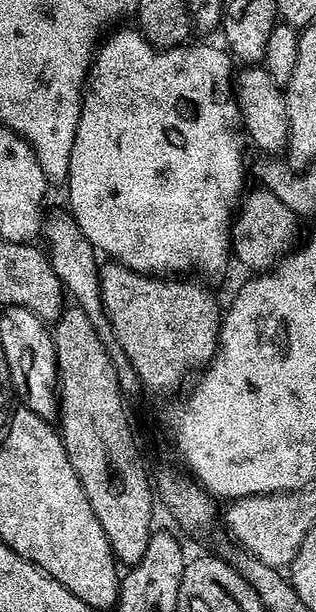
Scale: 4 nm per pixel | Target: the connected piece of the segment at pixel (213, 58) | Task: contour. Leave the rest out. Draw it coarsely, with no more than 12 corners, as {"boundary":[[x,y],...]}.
{"boundary":[[114,28],[68,212],[137,273],[221,273],[247,141],[224,48]]}

